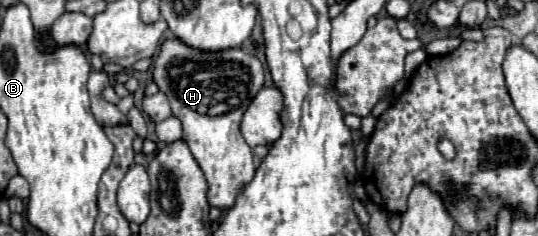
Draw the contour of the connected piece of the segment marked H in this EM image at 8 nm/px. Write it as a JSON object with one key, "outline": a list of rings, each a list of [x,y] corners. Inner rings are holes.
{"outline":[[[169,39],[155,59],[153,79],[167,95],[173,115],[183,123],[183,141],[189,145],[209,185],[209,205],[221,211],[235,203],[237,191],[255,175],[255,165],[247,163],[247,143],[239,133],[239,123],[243,109],[247,109],[247,97],[255,97],[263,87],[263,77],[261,61],[247,47],[203,53]]]}

